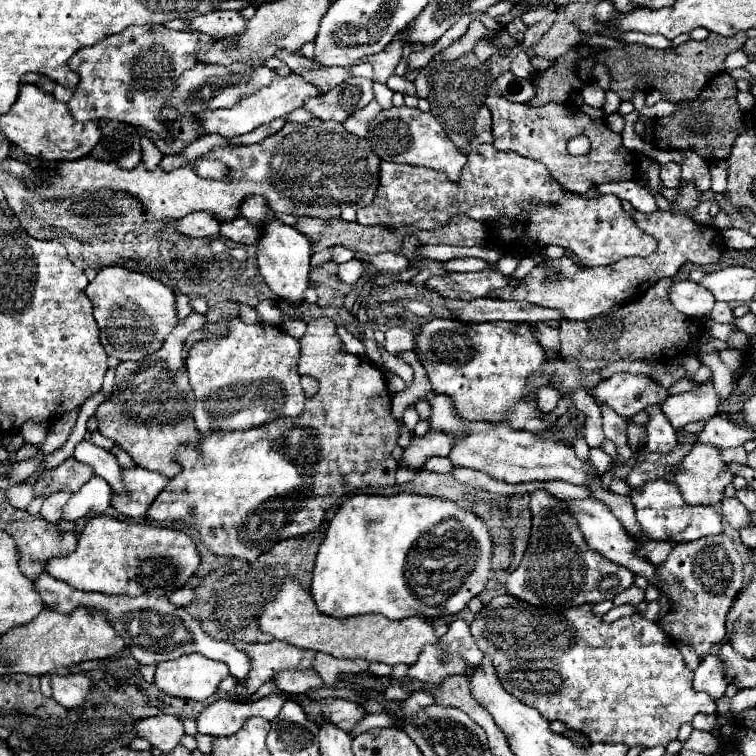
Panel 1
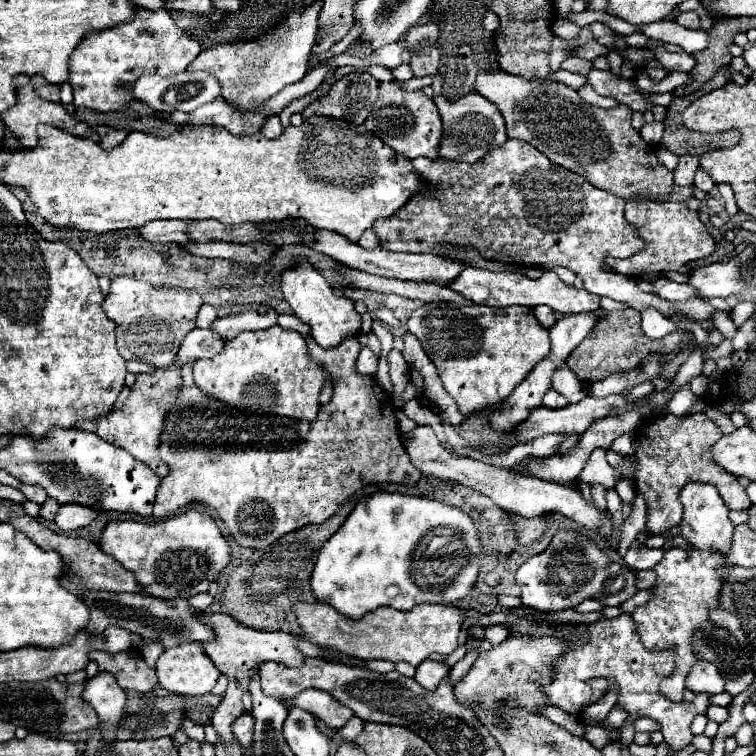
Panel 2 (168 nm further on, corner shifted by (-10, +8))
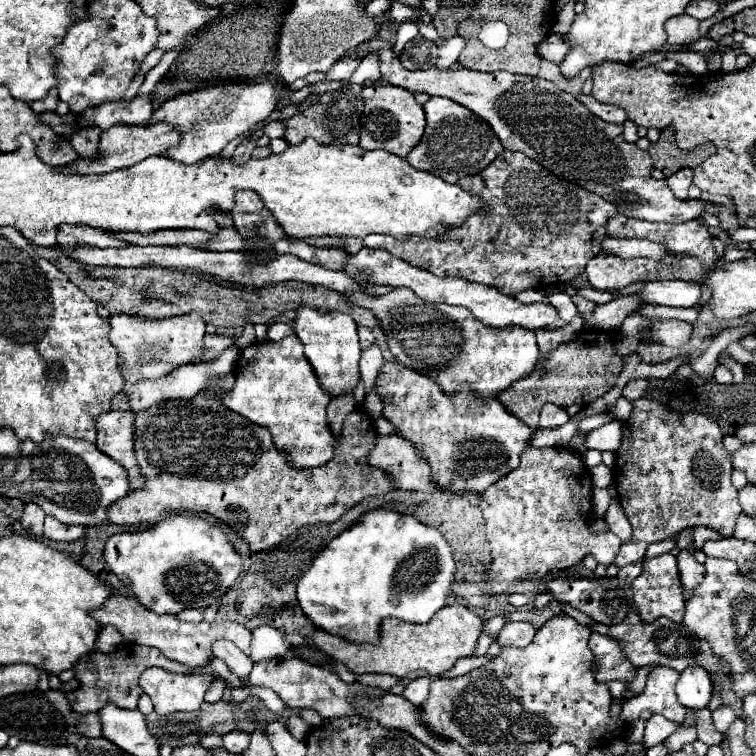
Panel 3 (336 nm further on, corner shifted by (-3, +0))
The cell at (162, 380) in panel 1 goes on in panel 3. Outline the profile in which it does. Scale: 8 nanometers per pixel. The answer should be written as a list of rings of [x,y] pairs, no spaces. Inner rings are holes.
[[[105,412],[97,418],[97,448],[119,462],[129,476],[129,490],[143,488],[143,476],[133,456],[133,420],[135,412]]]

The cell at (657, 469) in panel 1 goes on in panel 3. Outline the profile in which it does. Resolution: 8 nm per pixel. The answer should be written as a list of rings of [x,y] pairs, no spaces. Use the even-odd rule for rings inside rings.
[[[639,398],[633,402],[633,412],[627,422],[623,422],[623,440],[615,452],[615,490],[619,504],[633,526],[633,536],[629,542],[623,542],[613,564],[623,568],[625,564],[643,560],[645,550],[653,542],[661,542],[679,534],[685,528],[705,526],[721,534],[721,538],[731,538],[735,520],[741,514],[737,500],[737,488],[731,484],[731,454],[723,448],[723,434],[719,426],[705,414],[687,412],[675,414],[667,406]]]

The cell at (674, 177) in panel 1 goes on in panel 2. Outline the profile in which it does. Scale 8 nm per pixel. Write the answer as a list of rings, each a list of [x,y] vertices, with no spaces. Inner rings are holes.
[[[690,154],[680,156],[678,168],[674,170],[674,184],[676,186],[692,186],[698,166],[700,166],[698,156],[690,156]]]

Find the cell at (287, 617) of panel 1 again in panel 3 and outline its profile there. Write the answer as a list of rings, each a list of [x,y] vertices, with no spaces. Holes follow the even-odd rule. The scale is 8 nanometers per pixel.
[[[451,604],[443,606],[427,624],[411,624],[387,618],[383,622],[383,634],[379,646],[351,644],[323,630],[315,632],[313,642],[331,658],[343,662],[347,670],[353,674],[371,672],[371,674],[389,674],[401,678],[413,670],[425,670],[431,678],[437,678],[443,672],[451,670],[459,658],[473,656],[481,632],[483,632],[483,620],[477,614],[473,614],[463,604]]]

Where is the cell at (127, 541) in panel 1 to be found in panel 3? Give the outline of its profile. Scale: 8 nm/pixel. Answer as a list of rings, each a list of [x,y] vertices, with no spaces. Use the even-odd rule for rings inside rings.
[[[169,516],[143,532],[123,532],[107,540],[105,562],[125,586],[137,596],[137,600],[157,614],[179,614],[187,608],[207,608],[215,604],[243,572],[243,560],[239,558],[225,532],[211,520],[199,516]]]

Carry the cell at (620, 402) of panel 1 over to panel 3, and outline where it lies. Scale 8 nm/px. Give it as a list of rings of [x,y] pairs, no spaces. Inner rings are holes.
[[[393,362],[383,364],[381,374],[375,380],[375,392],[383,400],[383,418],[391,422],[397,436],[413,442],[415,452],[431,466],[431,480],[449,494],[485,492],[491,484],[519,466],[519,456],[523,448],[529,446],[529,438],[535,432],[527,428],[517,416],[511,416],[497,398],[483,400],[467,384],[459,386],[453,394],[445,394],[431,378]]]

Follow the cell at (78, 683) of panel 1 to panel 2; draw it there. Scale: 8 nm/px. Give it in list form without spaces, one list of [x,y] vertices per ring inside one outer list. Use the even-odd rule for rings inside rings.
[[[98,672],[96,676],[86,678],[82,698],[98,712],[100,720],[106,724],[106,738],[112,740],[118,730],[118,720],[126,708],[126,692],[110,672]]]

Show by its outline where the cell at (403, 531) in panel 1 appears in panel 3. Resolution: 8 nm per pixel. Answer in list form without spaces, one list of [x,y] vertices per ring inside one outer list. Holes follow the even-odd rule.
[[[371,510],[319,552],[309,572],[305,572],[297,582],[297,600],[315,628],[343,636],[355,644],[373,644],[379,642],[383,618],[403,618],[407,622],[431,620],[431,616],[445,606],[453,576],[455,560],[441,532],[425,528],[425,524],[413,516],[397,514],[393,510]]]

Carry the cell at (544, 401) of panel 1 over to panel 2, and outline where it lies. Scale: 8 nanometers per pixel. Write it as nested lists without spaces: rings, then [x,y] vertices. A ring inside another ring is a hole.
[[[550,388],[550,390],[546,392],[546,396],[544,396],[542,404],[544,404],[544,406],[548,406],[548,408],[562,408],[562,406],[566,406],[566,404],[568,404],[568,400],[566,400],[560,392],[556,392],[554,388]]]

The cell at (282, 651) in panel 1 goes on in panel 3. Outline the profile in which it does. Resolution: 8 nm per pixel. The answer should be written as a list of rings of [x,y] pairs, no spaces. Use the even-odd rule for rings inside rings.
[[[113,594],[107,604],[103,604],[103,608],[91,612],[91,616],[95,620],[99,620],[103,626],[113,624],[117,626],[123,636],[129,642],[135,644],[143,644],[143,646],[151,646],[157,648],[163,656],[167,656],[169,660],[181,662],[181,664],[191,664],[191,668],[197,668],[199,664],[207,664],[207,656],[211,654],[211,644],[213,640],[219,638],[227,638],[231,642],[237,644],[237,648],[241,648],[245,654],[249,654],[249,642],[251,642],[251,632],[237,624],[237,622],[199,622],[199,624],[189,624],[189,622],[179,622],[177,616],[159,616],[147,608],[143,608],[135,598],[125,598],[119,594]]]

